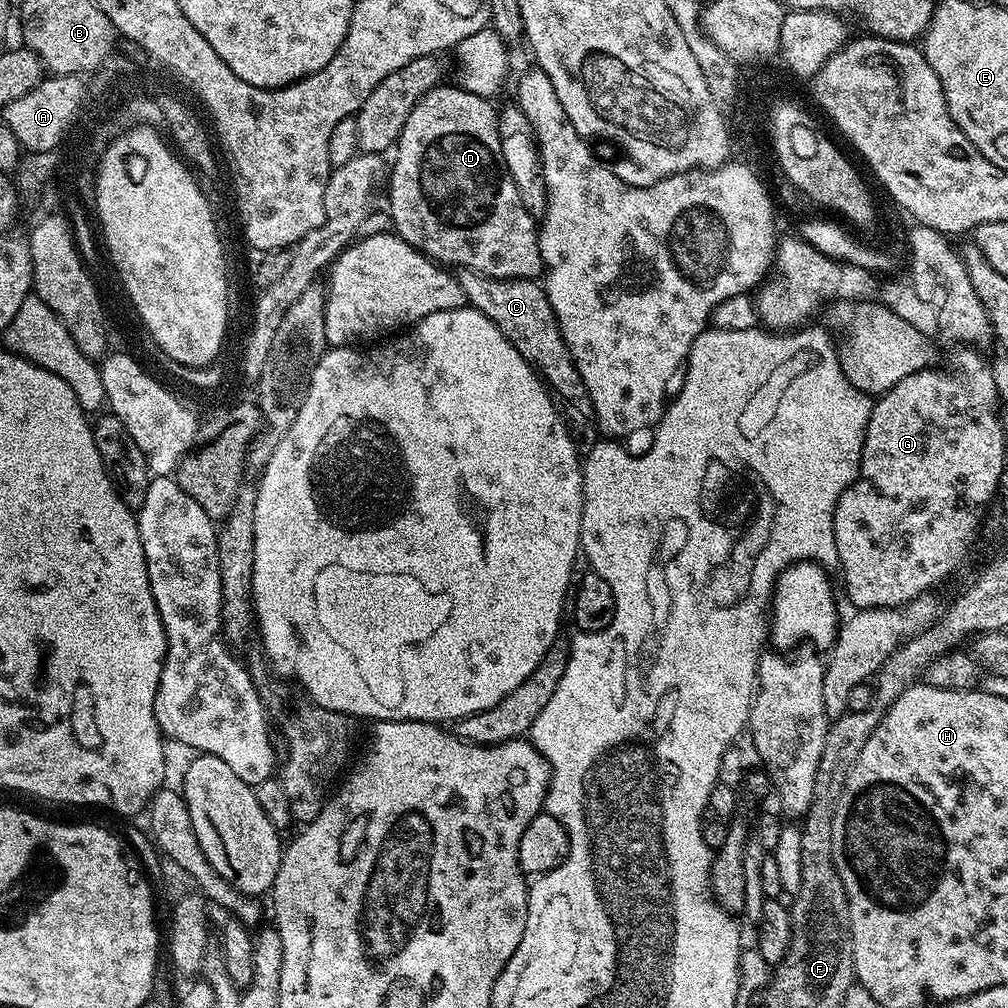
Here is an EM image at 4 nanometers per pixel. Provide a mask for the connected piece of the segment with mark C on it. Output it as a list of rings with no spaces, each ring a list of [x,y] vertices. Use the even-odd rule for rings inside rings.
[[[469,268],[459,269],[458,279],[465,301],[486,314],[486,318],[490,318],[490,322],[494,322],[494,326],[498,326],[498,330],[506,334],[510,346],[514,346],[514,350],[518,350],[518,354],[522,354],[528,365],[536,370],[537,376],[544,381],[550,398],[556,403],[558,414],[577,452],[586,454],[598,439],[596,411],[578,374],[576,361],[564,345],[562,330],[543,287],[536,280],[495,280],[472,272]]]

